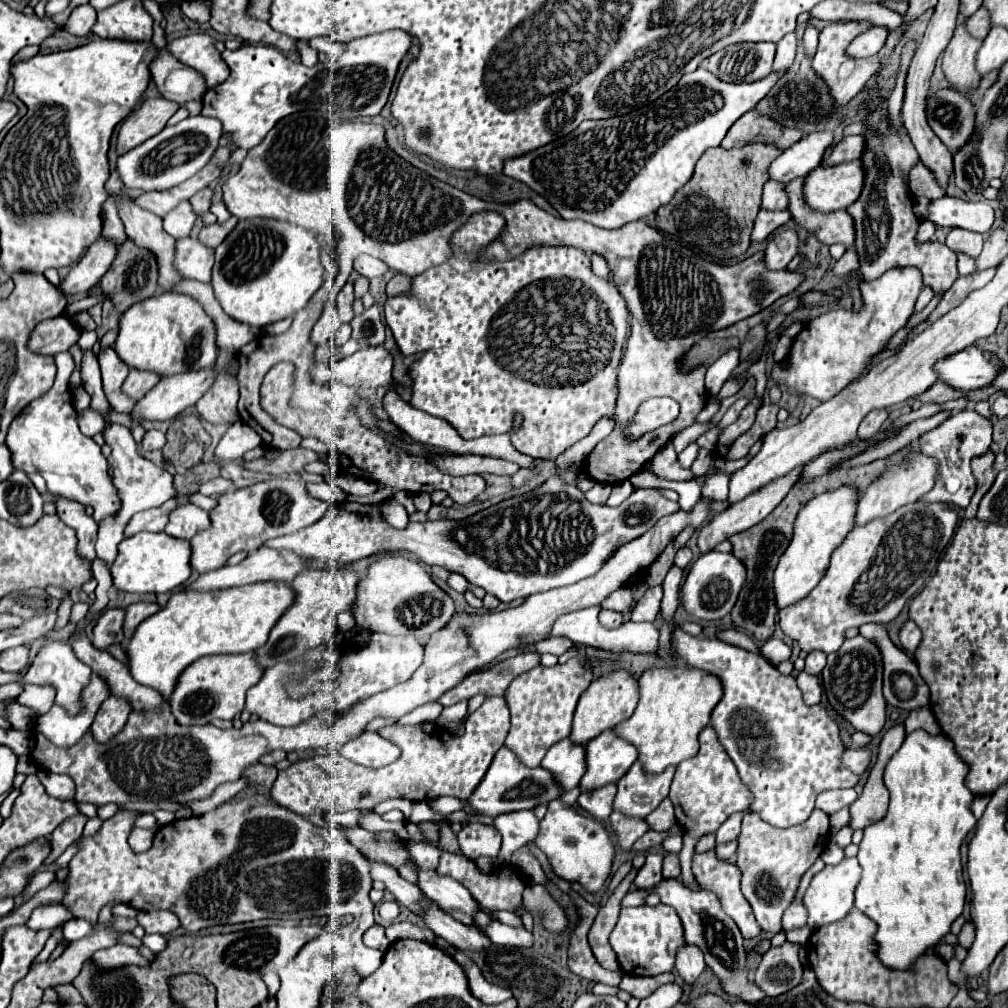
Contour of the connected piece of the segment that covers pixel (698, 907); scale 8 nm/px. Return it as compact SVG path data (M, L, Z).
M665 878L659 884L655 884L651 890L661 898L663 904L669 904L677 910L683 922L685 940L703 950L707 966L723 980L723 986L729 994L739 996L741 1000L747 1000L747 1002L759 1002L765 998L765 994L755 984L747 982L747 974L745 974L747 952L743 948L743 936L737 924L721 910L721 904L715 894L705 890L691 892L681 880L665 880Z

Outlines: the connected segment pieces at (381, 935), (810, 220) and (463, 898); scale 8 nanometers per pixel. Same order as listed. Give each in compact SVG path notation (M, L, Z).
M373 924L365 934L363 934L363 942L369 948L377 948L377 950L387 950L389 948L389 940L385 936L385 928L381 924Z
M804 177L797 178L785 186L789 196L787 210L791 212L791 218L797 222L797 226L805 228L807 232L813 232L815 238L821 244L845 244L845 248L851 248L855 242L855 228L853 218L845 210L821 214L813 212L803 204L801 186L805 181Z
M417 864L415 868L419 870L419 882L417 882L419 888L429 898L433 898L439 906L447 910L459 910L461 914L469 918L473 918L481 910L477 900L473 900L473 896L469 896L469 890L457 880L439 876L435 870L423 870Z

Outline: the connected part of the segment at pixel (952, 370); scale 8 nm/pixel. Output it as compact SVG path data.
M975 344L937 360L933 370L937 370L937 378L941 382L963 392L987 386L997 372L997 368L985 360L985 354Z

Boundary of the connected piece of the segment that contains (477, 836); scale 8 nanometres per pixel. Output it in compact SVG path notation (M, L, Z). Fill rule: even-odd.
M467 823L459 832L459 846L461 852L471 860L477 860L481 856L497 858L501 848L501 834L493 826Z

